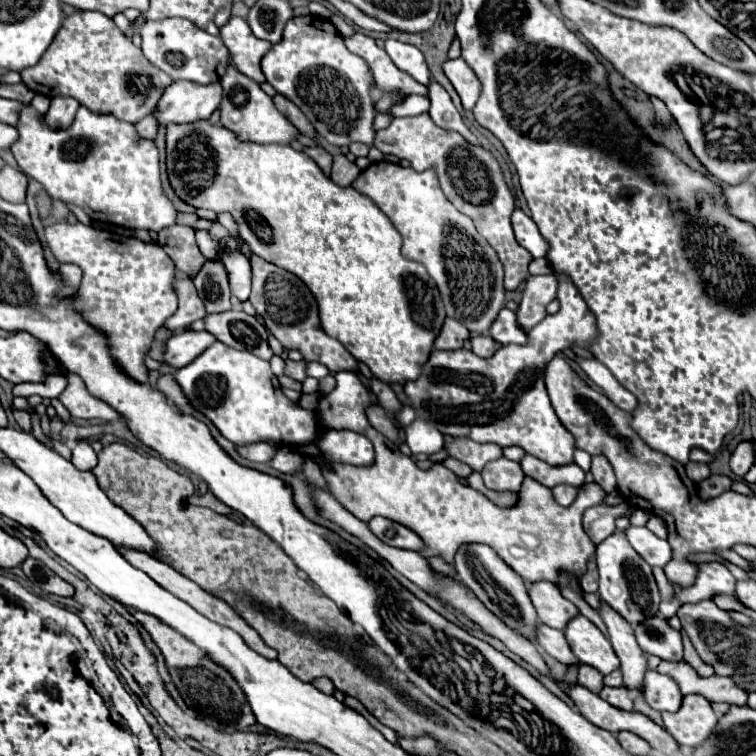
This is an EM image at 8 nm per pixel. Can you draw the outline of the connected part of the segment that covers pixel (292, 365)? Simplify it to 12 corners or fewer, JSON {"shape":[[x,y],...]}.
{"shape":[[286,360],[286,374],[304,382],[306,360]]}

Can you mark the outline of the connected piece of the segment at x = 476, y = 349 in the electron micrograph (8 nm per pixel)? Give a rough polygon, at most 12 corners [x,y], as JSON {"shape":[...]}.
{"shape":[[474,336],[472,352],[488,358],[496,352],[490,336]]}

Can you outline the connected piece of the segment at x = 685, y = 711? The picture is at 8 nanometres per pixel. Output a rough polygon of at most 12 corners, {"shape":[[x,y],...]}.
{"shape":[[685,695],[680,710],[662,712],[664,728],[690,748],[718,722],[711,703]]}

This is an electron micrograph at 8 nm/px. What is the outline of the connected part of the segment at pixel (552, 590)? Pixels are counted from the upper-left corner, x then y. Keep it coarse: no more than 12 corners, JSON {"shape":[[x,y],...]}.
{"shape":[[552,582],[528,584],[542,624],[564,630],[578,614]]}

